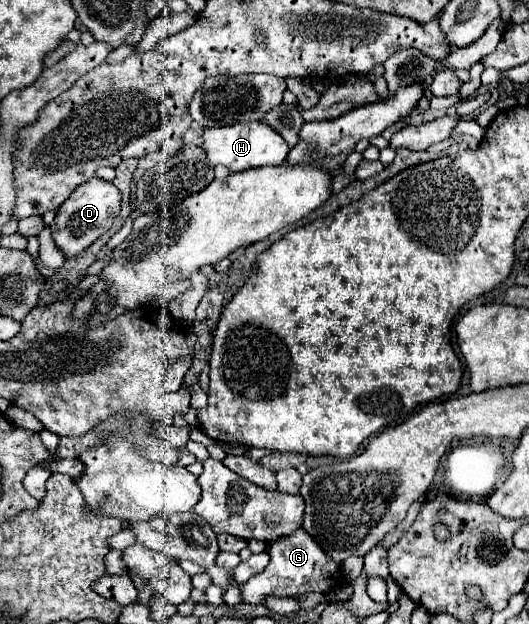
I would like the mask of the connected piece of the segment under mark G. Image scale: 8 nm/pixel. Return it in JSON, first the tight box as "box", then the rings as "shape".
{"box":[238,529,342,605],"shape":[[[304,529],[294,531],[294,535],[288,535],[286,539],[278,539],[278,543],[268,545],[270,563],[268,567],[254,575],[250,581],[238,585],[242,593],[242,603],[248,605],[264,605],[266,597],[302,597],[306,593],[328,593],[334,583],[340,581],[342,575],[342,563],[332,561],[318,543],[314,543],[312,535],[308,535]]]}

